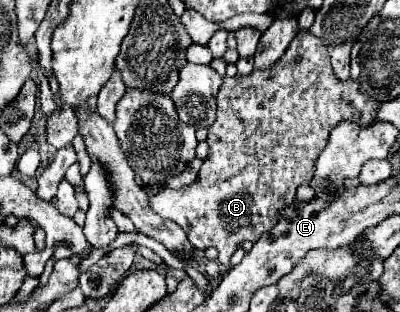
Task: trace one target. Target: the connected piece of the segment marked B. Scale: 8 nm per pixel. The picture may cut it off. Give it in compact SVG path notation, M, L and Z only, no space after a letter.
M299 31L275 65L255 69L251 75L223 77L223 85L217 95L217 119L209 127L207 135L209 155L201 165L199 177L177 191L161 189L153 195L147 189L151 209L159 217L175 221L187 233L193 247L217 247L219 265L229 271L231 255L237 245L241 241L257 241L263 233L267 233L267 229L279 221L279 213L293 203L297 187L311 181L313 165L327 145L329 131L341 121L351 121L361 127L373 125L381 103L383 101L361 93L359 85L355 85L351 77L345 83L339 81L331 69L327 53L305 53L305 31Z

